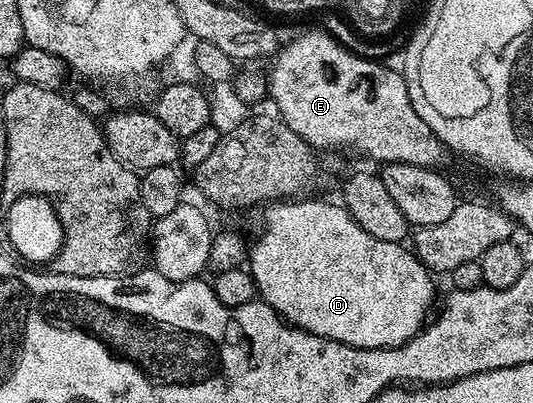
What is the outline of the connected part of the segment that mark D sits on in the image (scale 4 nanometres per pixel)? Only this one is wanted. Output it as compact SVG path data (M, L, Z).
M280 200L269 205L264 214L264 231L256 243L251 243L246 254L246 266L250 271L252 280L256 285L257 295L270 308L284 319L290 326L297 326L299 330L318 336L329 338L335 342L341 342L354 348L370 348L371 350L387 350L393 346L406 344L420 330L424 329L429 321L428 309L432 306L432 297L436 294L436 286L432 283L433 275L428 268L423 266L420 259L416 257L411 249L403 250L405 247L399 242L387 242L370 236L348 215L343 205L332 202L304 202L308 200Z

